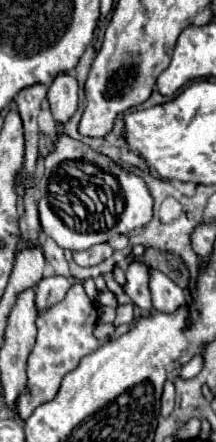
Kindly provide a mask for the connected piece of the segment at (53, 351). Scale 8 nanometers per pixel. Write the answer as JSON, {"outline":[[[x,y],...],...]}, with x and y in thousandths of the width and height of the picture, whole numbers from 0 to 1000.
{"outline":[[[370,636],[324,649],[324,658],[306,663],[306,672],[278,686],[231,695],[213,708],[176,713],[176,722],[167,722],[176,762],[167,762],[167,781],[130,808],[130,880],[111,894],[83,898],[83,921],[74,921],[83,939],[102,948],[130,948],[139,934],[176,916],[250,903],[287,853],[306,844],[324,844],[370,821],[380,808],[398,808],[407,799],[435,799],[463,785],[454,767],[426,758],[444,722],[454,722],[454,704],[398,672]]]}

